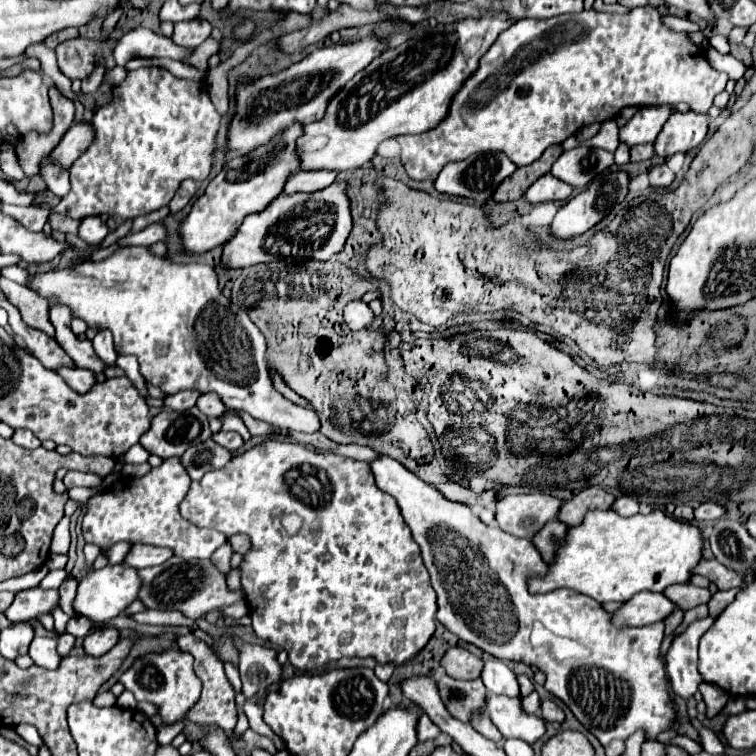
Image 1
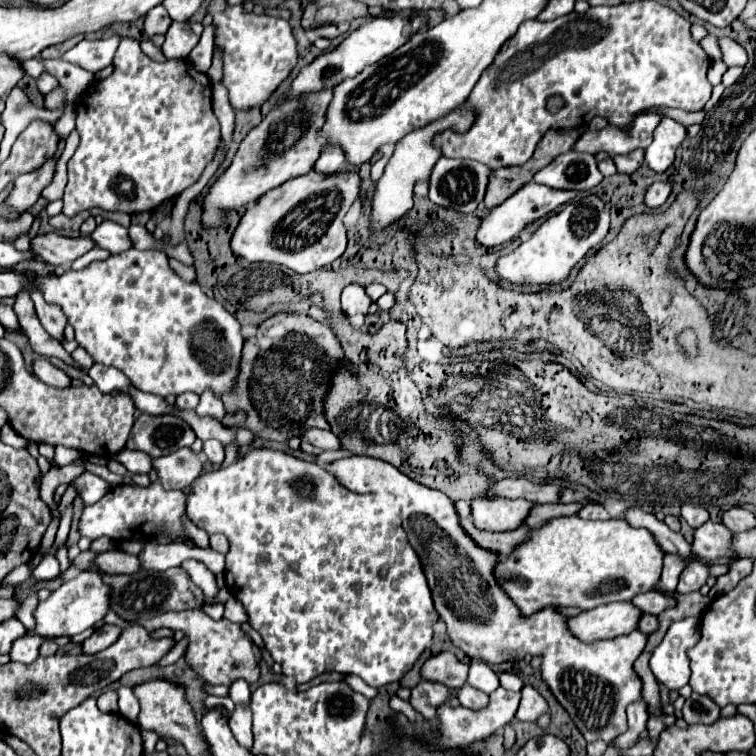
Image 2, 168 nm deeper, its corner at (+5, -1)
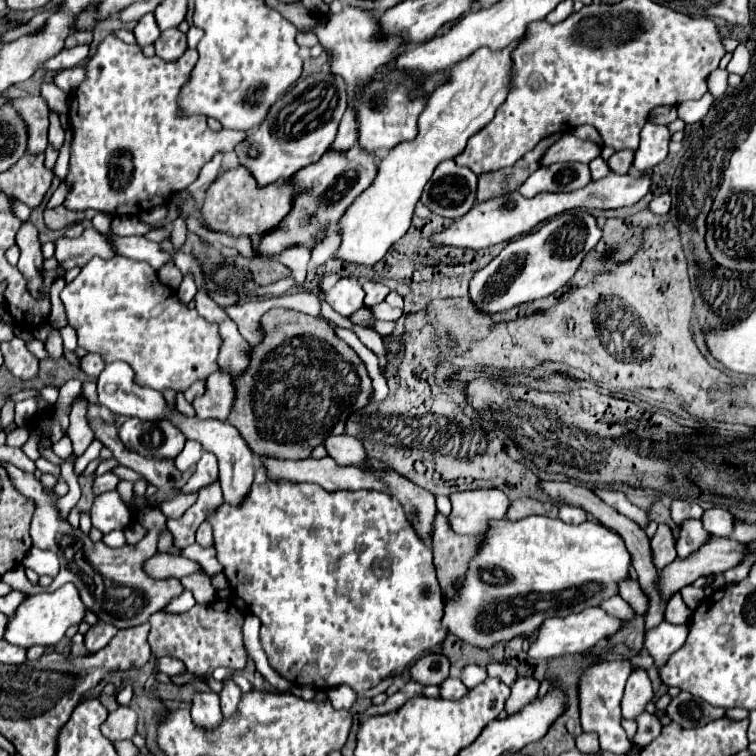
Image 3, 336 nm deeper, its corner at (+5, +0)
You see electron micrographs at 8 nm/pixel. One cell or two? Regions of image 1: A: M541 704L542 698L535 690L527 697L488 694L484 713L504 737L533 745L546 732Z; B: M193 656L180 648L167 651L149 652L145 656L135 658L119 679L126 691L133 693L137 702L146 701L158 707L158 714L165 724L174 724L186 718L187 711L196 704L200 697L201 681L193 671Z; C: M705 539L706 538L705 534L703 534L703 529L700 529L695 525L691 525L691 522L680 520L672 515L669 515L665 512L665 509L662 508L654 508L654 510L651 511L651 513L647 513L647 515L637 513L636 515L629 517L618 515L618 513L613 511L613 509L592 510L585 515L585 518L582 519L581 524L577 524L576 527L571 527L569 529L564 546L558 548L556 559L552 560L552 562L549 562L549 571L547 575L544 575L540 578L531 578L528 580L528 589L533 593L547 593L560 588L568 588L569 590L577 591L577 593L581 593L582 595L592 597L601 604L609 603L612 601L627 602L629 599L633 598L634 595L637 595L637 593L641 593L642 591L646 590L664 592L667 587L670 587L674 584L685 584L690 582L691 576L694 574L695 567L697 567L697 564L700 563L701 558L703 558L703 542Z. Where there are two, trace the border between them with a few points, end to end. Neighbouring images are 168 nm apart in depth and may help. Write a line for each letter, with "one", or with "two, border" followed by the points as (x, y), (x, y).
A: two, border (522, 697), (523, 708), (530, 713), (541, 716)
B: one
C: one

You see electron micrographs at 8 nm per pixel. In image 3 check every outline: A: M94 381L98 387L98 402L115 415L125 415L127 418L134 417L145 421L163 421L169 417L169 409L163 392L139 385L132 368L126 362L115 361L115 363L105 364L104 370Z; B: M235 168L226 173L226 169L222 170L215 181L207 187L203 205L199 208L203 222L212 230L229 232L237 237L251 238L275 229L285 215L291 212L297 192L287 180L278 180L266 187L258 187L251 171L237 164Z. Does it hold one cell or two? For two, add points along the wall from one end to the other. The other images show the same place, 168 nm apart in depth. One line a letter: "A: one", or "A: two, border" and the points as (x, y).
A: one
B: one

